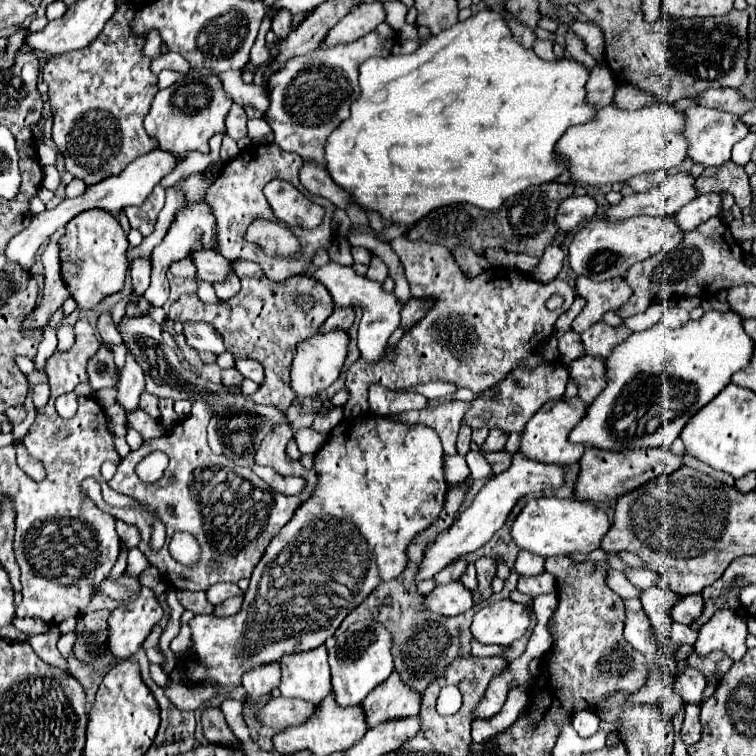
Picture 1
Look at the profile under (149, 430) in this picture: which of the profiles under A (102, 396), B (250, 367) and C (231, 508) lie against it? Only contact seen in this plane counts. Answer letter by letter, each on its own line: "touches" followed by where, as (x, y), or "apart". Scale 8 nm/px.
A: apart
B: apart
C: touches (156, 437)

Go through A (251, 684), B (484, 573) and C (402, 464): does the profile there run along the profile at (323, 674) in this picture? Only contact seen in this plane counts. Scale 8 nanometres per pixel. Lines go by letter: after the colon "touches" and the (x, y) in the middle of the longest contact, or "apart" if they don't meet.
A: touches (280, 674)
B: apart
C: touches (300, 651)

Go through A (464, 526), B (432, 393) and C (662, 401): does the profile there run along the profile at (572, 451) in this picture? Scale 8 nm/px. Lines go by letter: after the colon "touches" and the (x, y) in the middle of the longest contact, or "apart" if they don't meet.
A: touches (541, 462)
B: apart
C: touches (574, 427)

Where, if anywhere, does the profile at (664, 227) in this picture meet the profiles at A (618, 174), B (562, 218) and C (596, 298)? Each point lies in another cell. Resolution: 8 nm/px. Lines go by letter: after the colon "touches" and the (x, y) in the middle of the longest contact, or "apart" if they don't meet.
A: apart
B: touches (584, 223)
C: touches (600, 281)

